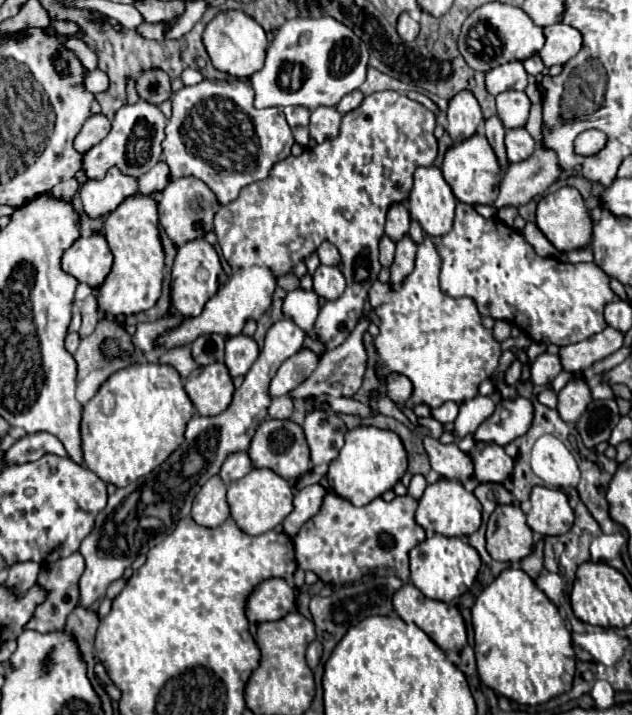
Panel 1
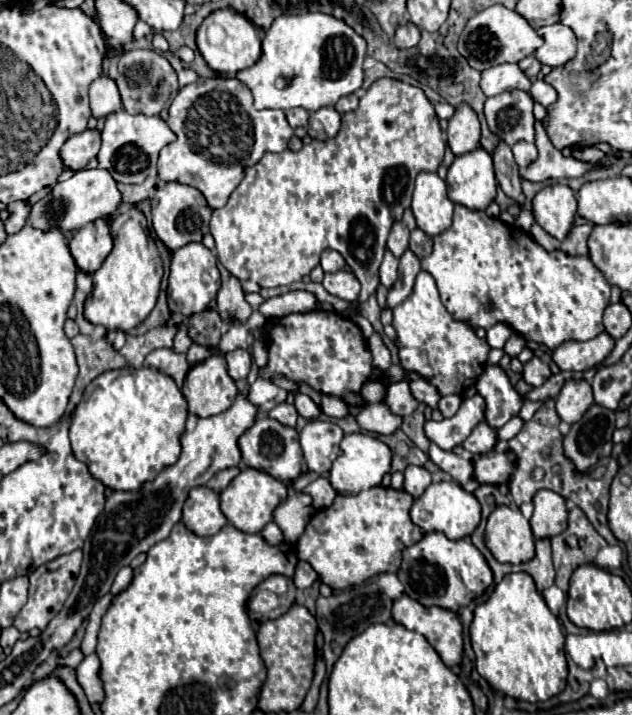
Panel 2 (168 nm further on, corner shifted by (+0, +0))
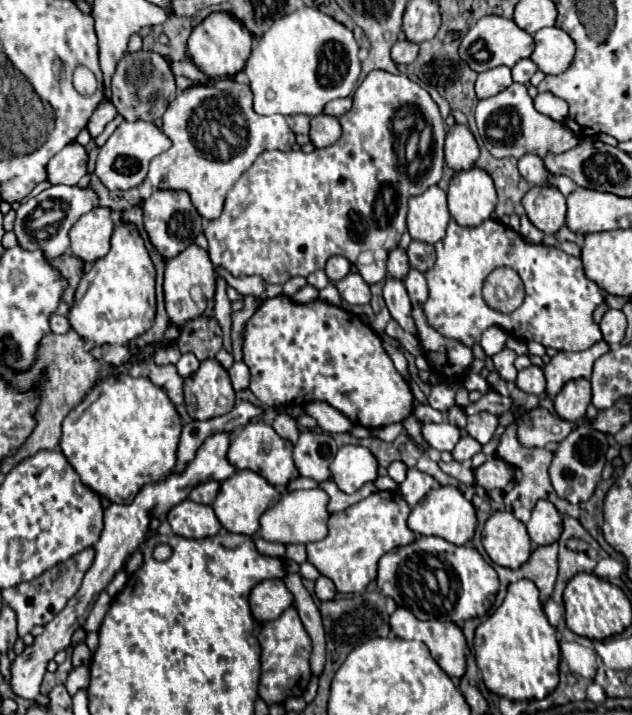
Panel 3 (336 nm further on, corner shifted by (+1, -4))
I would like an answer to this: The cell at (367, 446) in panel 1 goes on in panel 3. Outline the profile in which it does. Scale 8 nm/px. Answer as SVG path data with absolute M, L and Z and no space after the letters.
M348 444L338 450L330 470L338 488L346 494L352 494L366 482L374 482L378 478L378 460L368 448Z

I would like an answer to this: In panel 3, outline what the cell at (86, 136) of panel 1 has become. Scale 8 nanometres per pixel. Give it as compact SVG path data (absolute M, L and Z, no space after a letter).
M72 142L64 146L52 160L48 162L48 180L52 184L78 184L80 178L86 174L88 154L84 146L78 142Z

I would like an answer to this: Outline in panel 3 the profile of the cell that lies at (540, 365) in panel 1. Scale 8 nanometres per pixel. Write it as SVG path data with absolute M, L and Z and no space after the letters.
M528 366L528 368L520 370L518 378L516 378L516 386L520 390L524 390L526 394L542 394L546 390L544 370L538 366Z

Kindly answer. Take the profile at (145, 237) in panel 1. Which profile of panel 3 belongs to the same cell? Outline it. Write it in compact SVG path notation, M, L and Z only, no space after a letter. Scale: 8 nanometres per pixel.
M122 222L114 228L110 252L96 260L88 272L86 292L76 292L76 302L70 308L68 320L84 340L102 344L128 344L142 336L154 322L156 314L156 268L148 260L148 250L140 246L140 234L130 222Z

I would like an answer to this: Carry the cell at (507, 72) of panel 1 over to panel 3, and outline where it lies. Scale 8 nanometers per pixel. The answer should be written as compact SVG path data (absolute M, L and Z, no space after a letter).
M492 68L488 72L480 72L478 80L476 80L476 96L478 98L490 98L500 94L502 90L506 90L512 84L512 74L510 68Z

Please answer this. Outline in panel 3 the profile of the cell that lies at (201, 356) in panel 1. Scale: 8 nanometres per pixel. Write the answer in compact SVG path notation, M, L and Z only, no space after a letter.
M182 354L182 358L178 360L178 364L176 364L176 368L178 368L178 374L180 376L184 376L184 378L188 378L192 372L196 372L196 368L200 366L200 362L196 360L196 356L194 354Z

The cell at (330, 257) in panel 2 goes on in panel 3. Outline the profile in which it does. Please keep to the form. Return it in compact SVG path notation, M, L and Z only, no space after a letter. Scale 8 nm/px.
M332 256L328 262L326 262L326 276L336 282L336 280L342 280L348 272L350 272L350 262L344 258L344 256Z

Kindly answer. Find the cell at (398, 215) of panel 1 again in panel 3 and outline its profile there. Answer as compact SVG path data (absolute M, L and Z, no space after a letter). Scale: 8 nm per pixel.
M394 248L390 254L388 254L388 274L390 276L396 276L396 278L404 278L404 272L408 272L410 264L408 264L408 256L406 256L406 250L404 248Z

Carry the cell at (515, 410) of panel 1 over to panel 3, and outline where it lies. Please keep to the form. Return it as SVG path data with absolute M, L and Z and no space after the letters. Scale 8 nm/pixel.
M464 436L464 438L460 438L460 442L456 444L456 448L452 450L452 456L454 456L454 460L458 460L458 462L468 462L468 460L472 460L472 456L478 454L480 450L482 450L482 444L480 444L476 438Z

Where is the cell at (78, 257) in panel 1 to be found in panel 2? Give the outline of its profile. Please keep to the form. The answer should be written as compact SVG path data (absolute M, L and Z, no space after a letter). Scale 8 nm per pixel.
M97 218L83 226L69 242L69 250L77 262L77 268L87 274L95 272L103 264L111 248L113 238L109 236L109 220L105 218Z

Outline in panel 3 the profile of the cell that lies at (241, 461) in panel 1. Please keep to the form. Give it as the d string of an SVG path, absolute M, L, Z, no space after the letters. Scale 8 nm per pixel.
M216 480L198 484L198 486L190 492L190 500L200 502L200 504L212 504L214 498L216 498L216 494L218 494L218 490L220 490L220 482L216 482Z

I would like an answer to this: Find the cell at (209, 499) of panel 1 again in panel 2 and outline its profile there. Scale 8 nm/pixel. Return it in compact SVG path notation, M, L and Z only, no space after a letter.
M199 486L189 492L181 522L197 536L213 536L227 524L227 518L219 508L219 496L211 488Z

